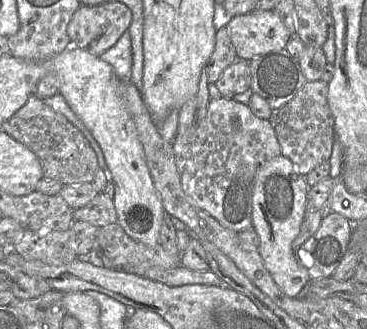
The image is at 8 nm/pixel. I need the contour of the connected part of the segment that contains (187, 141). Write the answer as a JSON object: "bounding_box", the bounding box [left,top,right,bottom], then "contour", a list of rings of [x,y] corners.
{"bounding_box":[172,98,281,232],"contour":[[[233,98],[210,99],[205,118],[188,130],[177,127],[172,143],[184,193],[193,203],[235,232],[253,227],[252,194],[259,168],[281,154],[271,120],[256,117]]]}

